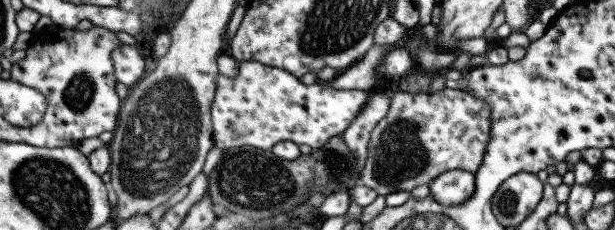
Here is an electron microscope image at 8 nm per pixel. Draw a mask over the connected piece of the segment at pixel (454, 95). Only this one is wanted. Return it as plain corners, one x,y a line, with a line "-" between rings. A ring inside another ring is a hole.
444,87
432,93
410,94
398,91
390,94
386,115
369,133
367,156
359,173
360,185
374,190
377,195
385,196
394,191
409,192
418,185
428,185
435,177
451,169
463,169
474,174
482,163
490,124
489,105
466,90

